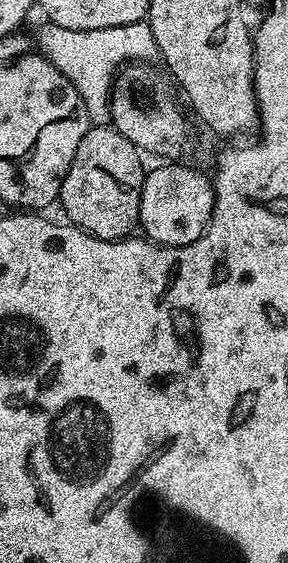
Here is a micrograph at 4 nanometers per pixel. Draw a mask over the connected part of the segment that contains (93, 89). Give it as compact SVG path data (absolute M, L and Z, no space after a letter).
M147 19L130 26L110 26L102 30L66 30L50 23L45 23L43 27L39 51L59 72L70 78L74 90L82 94L82 102L86 102L89 121L96 126L109 123L112 115L112 82L116 73L129 62L152 62L160 54L154 42L154 30Z

